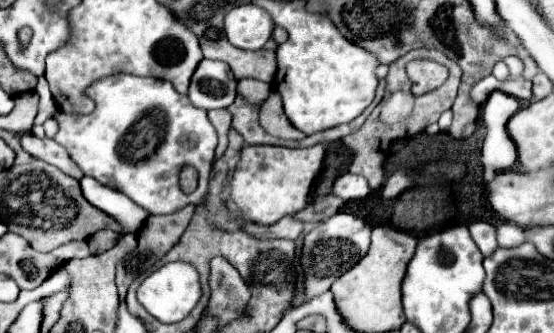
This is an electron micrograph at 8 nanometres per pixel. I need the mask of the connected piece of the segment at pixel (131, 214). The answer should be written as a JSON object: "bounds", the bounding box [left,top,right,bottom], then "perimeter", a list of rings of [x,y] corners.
{"bounds":[80,177,148,233],"perimeter":[[[82,177],[80,187],[82,187],[84,197],[94,207],[112,215],[124,227],[124,233],[136,233],[148,217],[148,213],[142,211],[142,207],[138,207],[136,203],[132,203],[126,195],[122,195],[120,191],[102,187],[92,177]]]}

